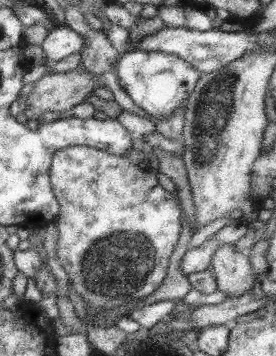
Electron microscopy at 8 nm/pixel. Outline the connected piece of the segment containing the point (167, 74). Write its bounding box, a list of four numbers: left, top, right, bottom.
[112,49,200,121]

